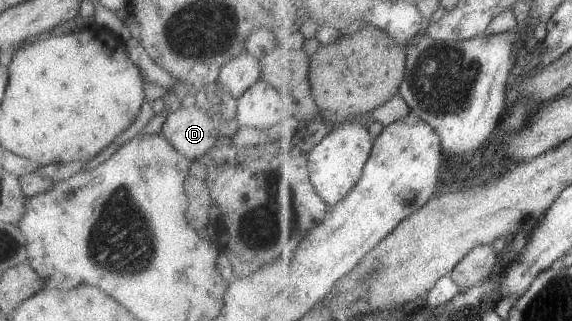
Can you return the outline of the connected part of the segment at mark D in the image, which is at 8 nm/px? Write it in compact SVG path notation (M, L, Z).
M193 105L167 114L161 133L177 151L193 162L204 156L217 143L219 136L231 138L240 126L236 118L219 126Z

